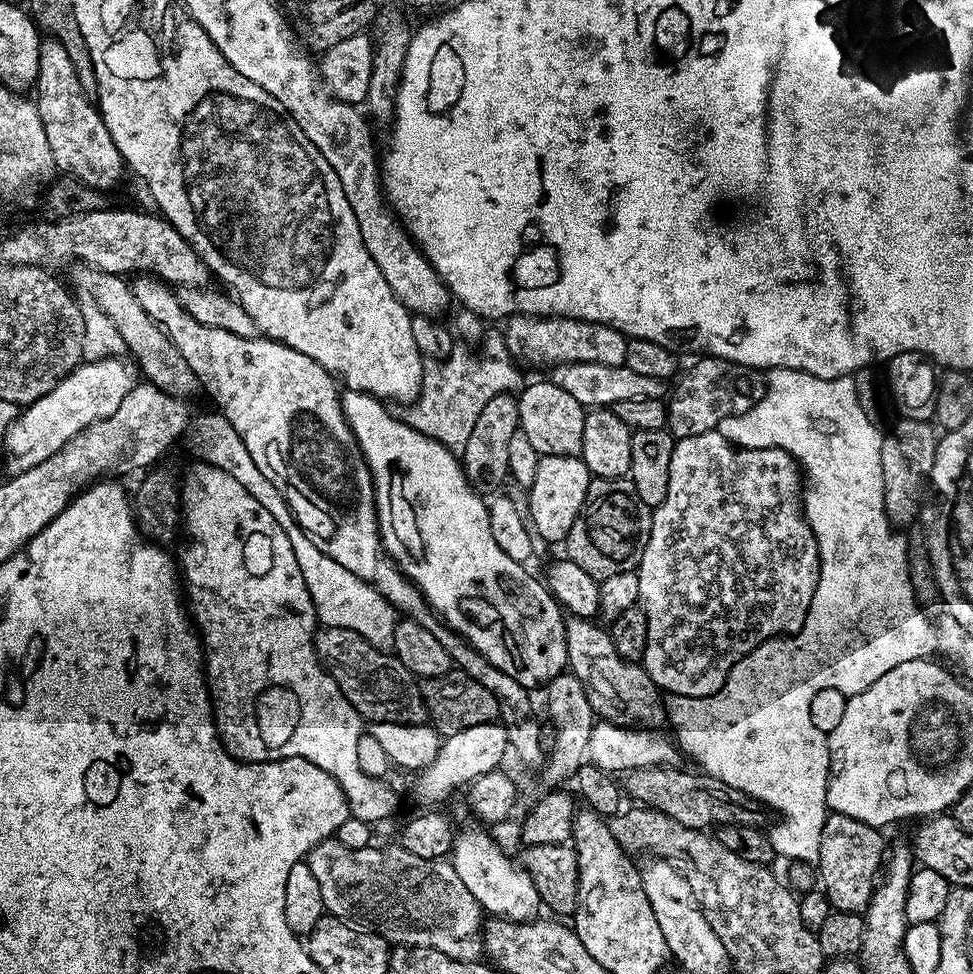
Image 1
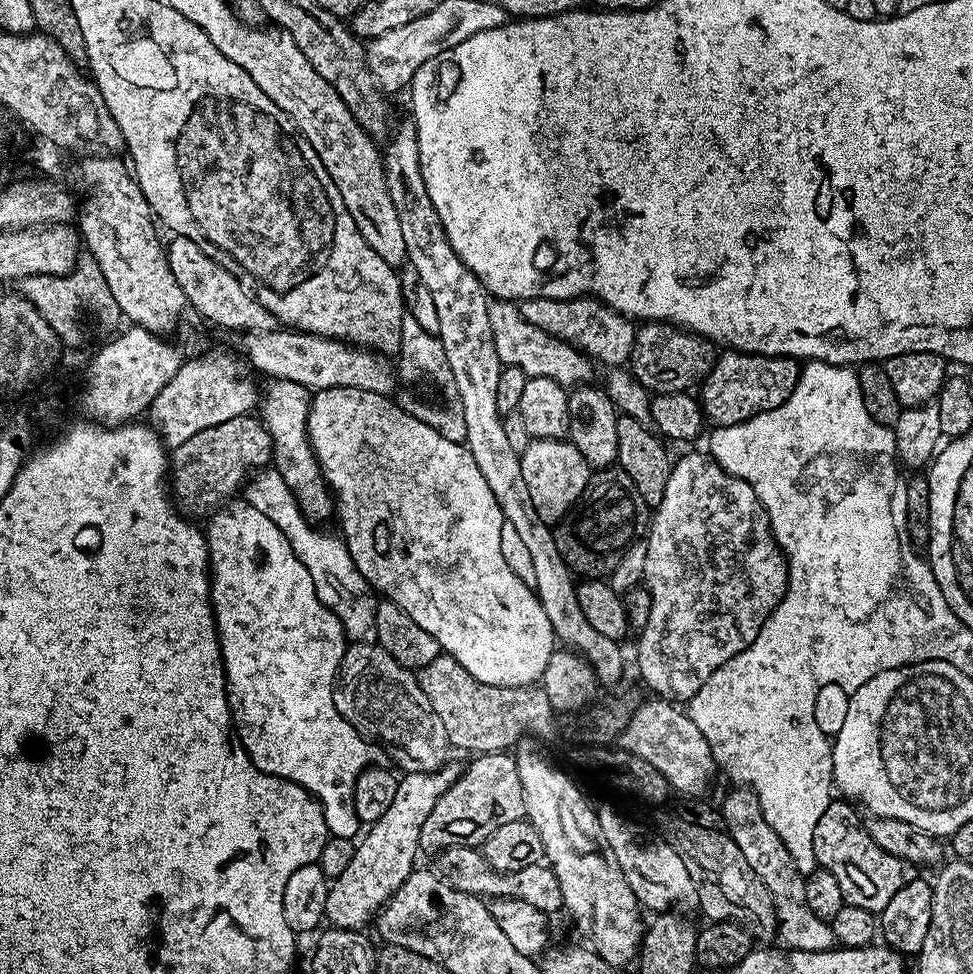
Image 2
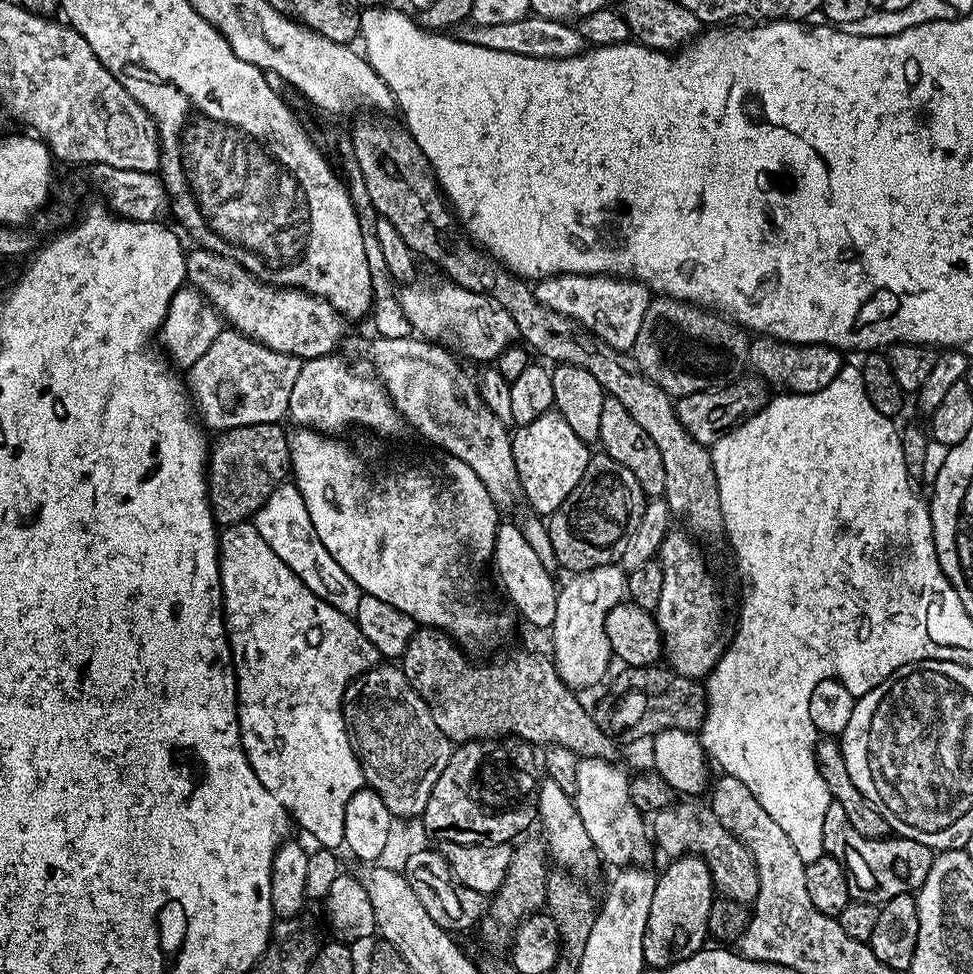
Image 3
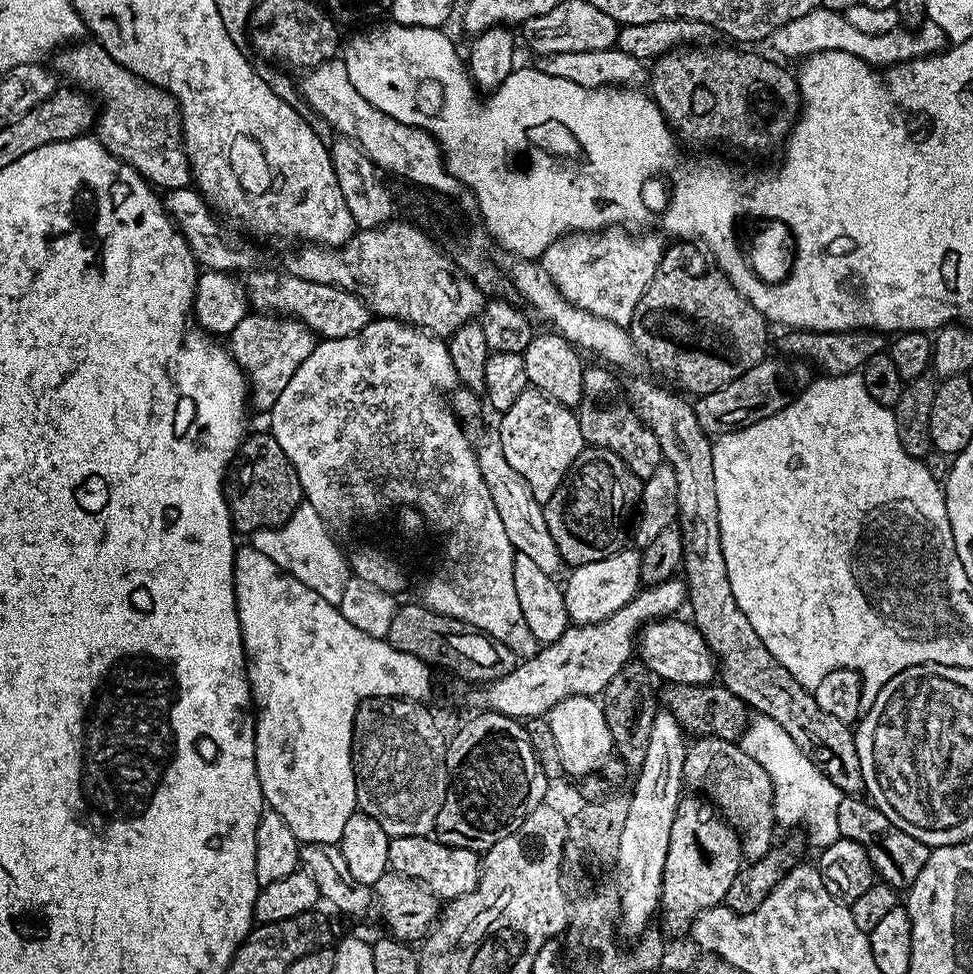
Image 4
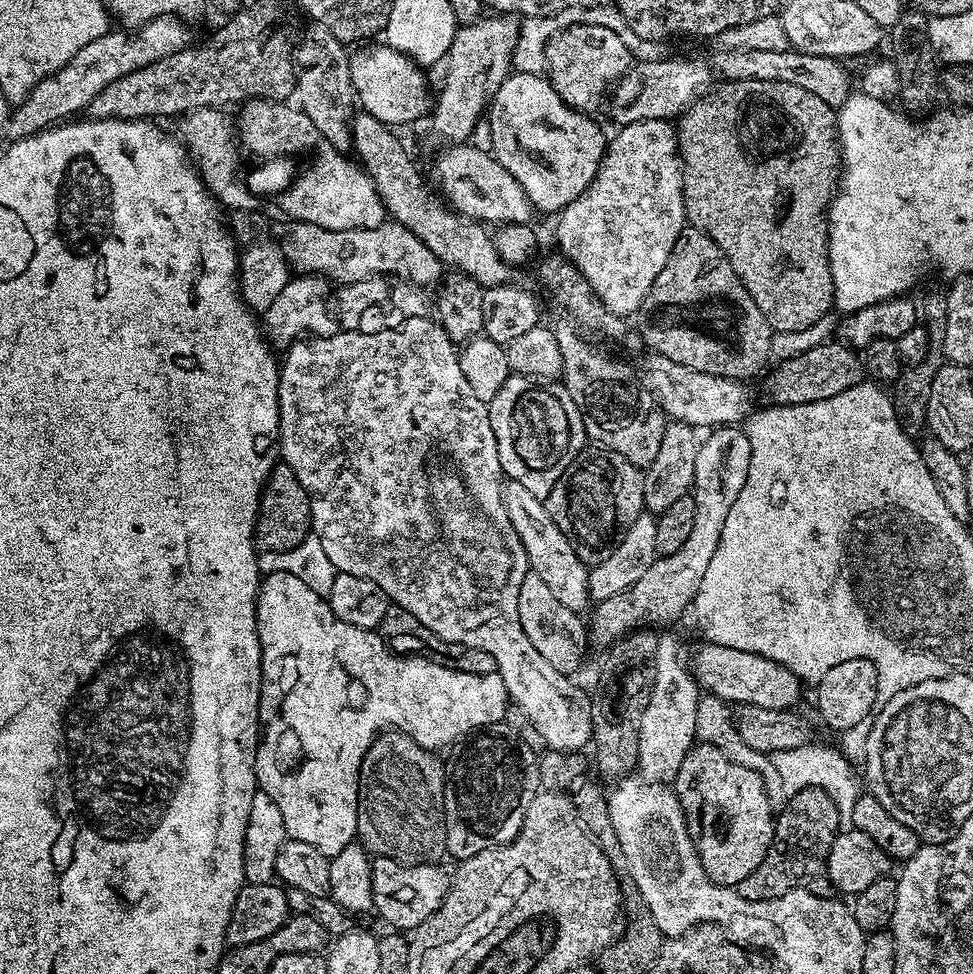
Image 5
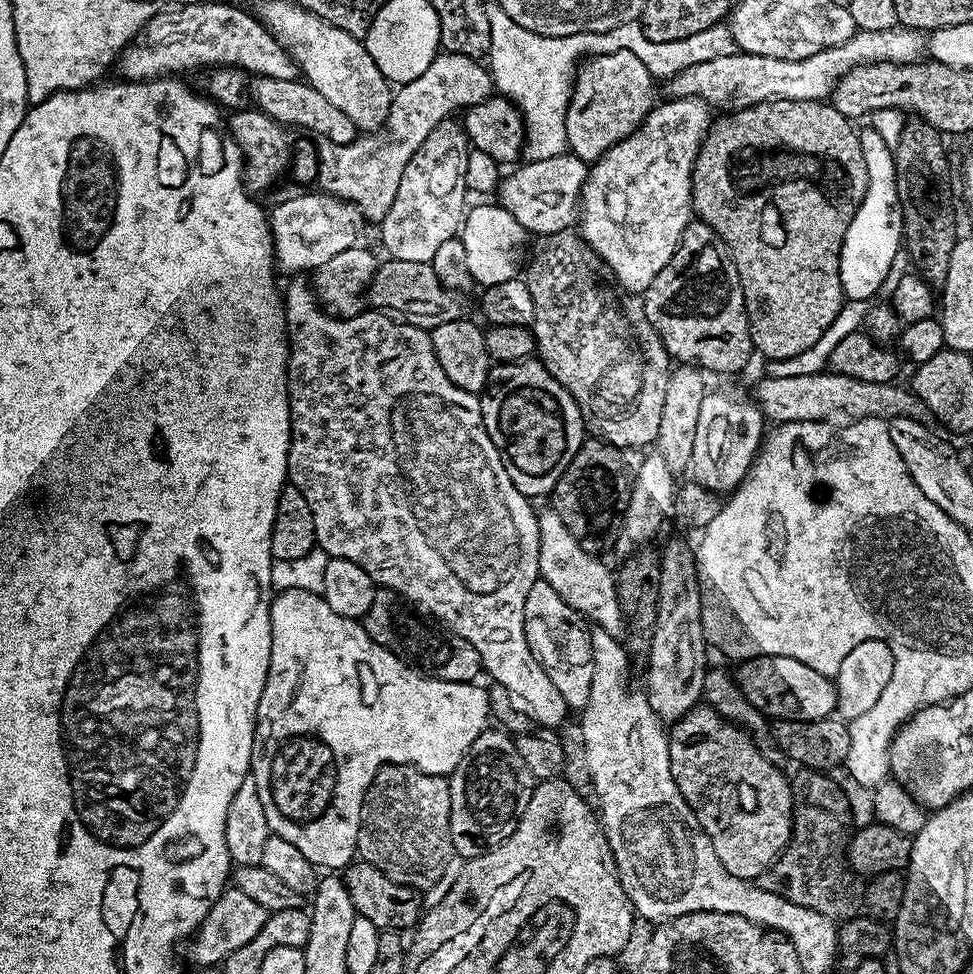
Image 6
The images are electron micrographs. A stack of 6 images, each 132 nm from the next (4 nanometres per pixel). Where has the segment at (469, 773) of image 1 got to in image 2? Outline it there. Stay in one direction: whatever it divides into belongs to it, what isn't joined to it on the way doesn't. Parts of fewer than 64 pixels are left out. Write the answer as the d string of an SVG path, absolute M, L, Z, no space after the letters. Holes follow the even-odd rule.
M445 766L437 772L414 772L409 771L408 776L401 775L396 782L394 798L390 801L390 806L386 809L386 814L382 814L378 820L371 823L363 833L364 838L357 841L353 858L350 860L342 874L336 876L328 889L326 898L325 919L331 927L340 929L350 929L359 931L363 925L373 919L375 913L387 903L389 897L400 888L402 882L415 869L416 856L419 855L421 840L421 830L426 822L430 810L434 810L434 802L442 798L442 794L460 776L459 767Z

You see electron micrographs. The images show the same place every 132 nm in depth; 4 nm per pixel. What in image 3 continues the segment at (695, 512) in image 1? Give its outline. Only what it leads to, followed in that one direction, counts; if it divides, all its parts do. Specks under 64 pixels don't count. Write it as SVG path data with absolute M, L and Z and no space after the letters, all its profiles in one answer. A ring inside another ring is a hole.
M680 530L669 531L660 544L658 563L662 570L662 590L654 615L666 649L667 667L683 676L704 678L722 655L720 604L716 601L716 584L696 544L693 537Z

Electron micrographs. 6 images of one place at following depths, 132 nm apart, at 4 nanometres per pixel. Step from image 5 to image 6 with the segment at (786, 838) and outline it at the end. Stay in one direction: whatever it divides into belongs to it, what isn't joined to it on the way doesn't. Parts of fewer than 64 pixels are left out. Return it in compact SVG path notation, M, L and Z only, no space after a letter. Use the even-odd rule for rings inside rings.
M801 767L800 773L791 777L792 785L792 836L784 851L777 856L763 874L758 877L762 890L770 890L770 894L778 894L790 902L798 902L800 906L813 908L826 918L837 922L849 921L861 911L864 902L865 881L848 867L846 845L854 828L850 802L843 787L832 781L827 771Z

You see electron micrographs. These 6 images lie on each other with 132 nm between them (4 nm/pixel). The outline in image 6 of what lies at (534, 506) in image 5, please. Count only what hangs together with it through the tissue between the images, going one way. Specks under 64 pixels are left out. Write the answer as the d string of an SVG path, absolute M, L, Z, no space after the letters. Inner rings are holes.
M545 507L545 512L539 513L540 521L540 576L576 611L585 621L595 627L606 630L606 634L620 638L626 632L626 617L622 606L618 602L616 577L613 569L608 569L600 561L599 555L582 550L581 544L576 541L574 534L566 530L566 522L556 513L555 508Z

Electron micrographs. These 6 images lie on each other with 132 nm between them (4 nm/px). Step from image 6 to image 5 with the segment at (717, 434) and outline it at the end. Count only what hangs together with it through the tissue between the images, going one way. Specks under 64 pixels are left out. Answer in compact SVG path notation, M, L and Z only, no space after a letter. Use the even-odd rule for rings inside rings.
M721 426L709 431L707 436L708 441L705 444L703 441L696 449L694 482L690 493L696 505L690 538L686 538L686 542L682 542L674 554L657 555L650 570L646 570L646 574L642 574L634 586L595 605L596 613L592 616L592 624L590 620L590 632L598 639L615 642L638 628L672 624L687 608L689 611L693 607L698 586L702 586L702 578L714 558L714 550L718 550L722 526L726 526L726 518L730 518L730 506L738 502L738 494L742 486L746 486L746 474L750 466L750 438L747 431L736 426Z

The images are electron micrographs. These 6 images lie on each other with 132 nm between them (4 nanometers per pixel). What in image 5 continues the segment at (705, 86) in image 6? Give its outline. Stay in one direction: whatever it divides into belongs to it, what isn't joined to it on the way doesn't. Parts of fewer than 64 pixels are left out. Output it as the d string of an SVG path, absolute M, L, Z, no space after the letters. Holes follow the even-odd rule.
M641 60L616 81L611 89L612 116L617 125L643 120L672 120L679 117L685 108L699 100L713 87L714 72L707 63L698 60Z

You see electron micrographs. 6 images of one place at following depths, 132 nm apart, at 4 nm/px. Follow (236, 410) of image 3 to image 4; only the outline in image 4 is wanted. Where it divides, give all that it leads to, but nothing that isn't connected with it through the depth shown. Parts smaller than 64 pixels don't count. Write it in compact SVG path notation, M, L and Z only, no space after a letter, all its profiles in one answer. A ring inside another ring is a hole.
M272 314L244 316L226 337L226 347L248 378L251 407L271 410L274 402L278 402L278 394L286 390L286 382L294 378L294 370L310 358L317 343L317 337L300 320L277 318Z

